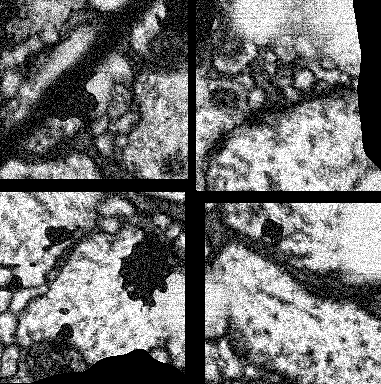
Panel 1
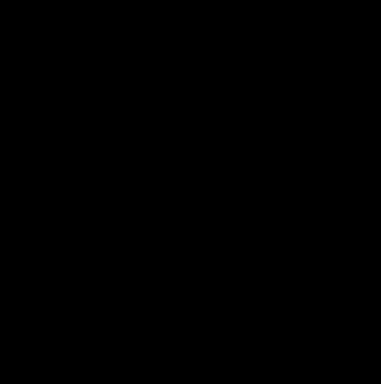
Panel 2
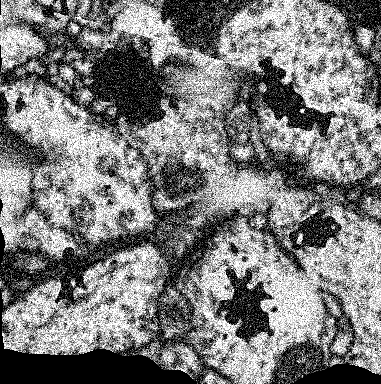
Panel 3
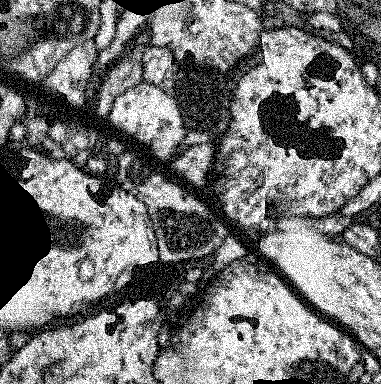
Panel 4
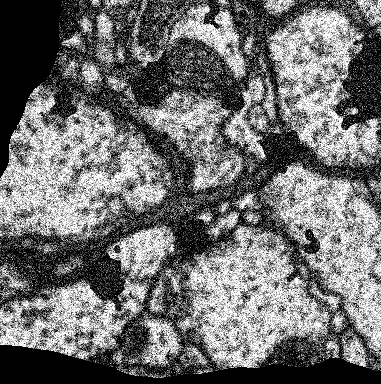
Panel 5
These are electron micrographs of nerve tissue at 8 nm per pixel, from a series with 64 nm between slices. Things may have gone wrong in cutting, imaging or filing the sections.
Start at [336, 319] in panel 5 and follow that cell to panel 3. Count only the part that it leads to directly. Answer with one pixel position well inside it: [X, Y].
[342, 344]

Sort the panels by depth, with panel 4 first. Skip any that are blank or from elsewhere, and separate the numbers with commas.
4, 3, 1, 5

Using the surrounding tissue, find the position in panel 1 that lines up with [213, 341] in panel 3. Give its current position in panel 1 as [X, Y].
[153, 327]

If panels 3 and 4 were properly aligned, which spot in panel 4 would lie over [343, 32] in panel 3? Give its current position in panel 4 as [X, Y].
[347, 77]

